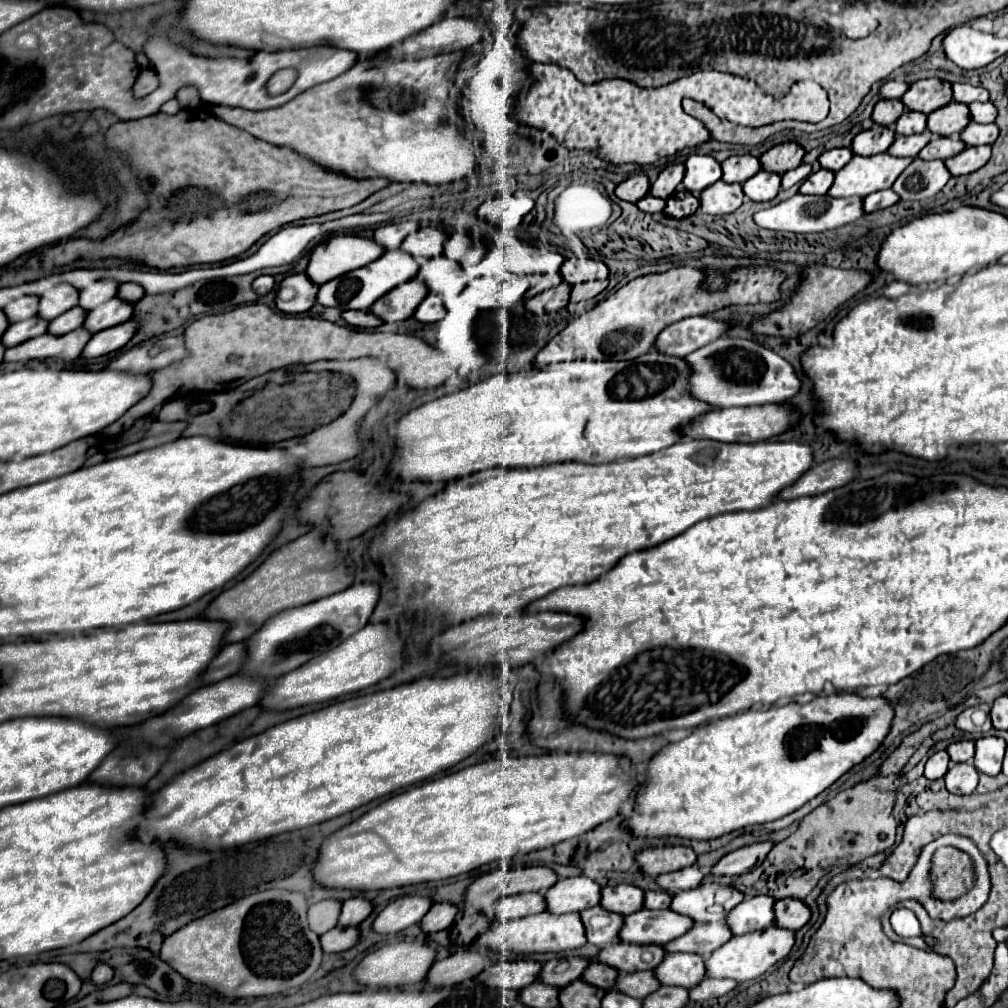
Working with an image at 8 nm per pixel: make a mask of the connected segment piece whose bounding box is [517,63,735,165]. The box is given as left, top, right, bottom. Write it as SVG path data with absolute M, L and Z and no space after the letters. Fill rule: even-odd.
M535 63L529 71L535 77L535 85L521 97L517 121L549 131L569 149L591 149L613 163L647 165L707 141L709 131L683 111L681 99L735 95L735 89L729 87L731 74L714 69L696 71L691 77L657 89L641 89L625 79L605 79L585 85L569 69L559 65Z

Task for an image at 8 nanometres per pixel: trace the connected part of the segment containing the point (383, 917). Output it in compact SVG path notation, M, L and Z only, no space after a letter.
M405 895L391 901L375 919L373 929L377 933L397 933L409 925L415 925L429 911L433 901L429 897Z

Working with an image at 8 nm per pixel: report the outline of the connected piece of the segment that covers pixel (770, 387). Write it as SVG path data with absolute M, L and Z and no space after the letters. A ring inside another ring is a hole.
M721 337L685 357L693 367L691 389L701 401L713 407L747 407L781 403L801 391L801 379L789 361L749 339Z

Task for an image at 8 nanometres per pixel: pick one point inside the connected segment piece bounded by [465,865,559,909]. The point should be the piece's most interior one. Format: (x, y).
(490, 887)

